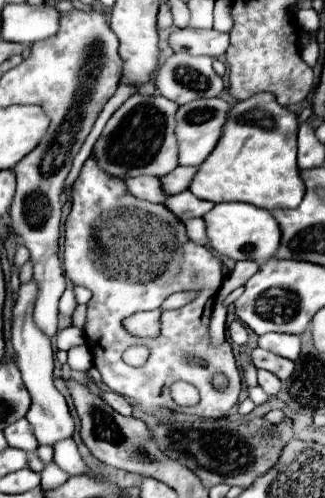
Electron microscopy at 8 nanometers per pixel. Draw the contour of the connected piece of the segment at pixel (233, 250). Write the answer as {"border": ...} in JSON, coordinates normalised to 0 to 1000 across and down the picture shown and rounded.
{"border":[[[668,408],[625,440],[637,448],[643,492],[674,512],[711,516],[723,524],[772,520],[809,528],[828,516],[840,516],[846,504],[858,500],[865,464],[858,452],[846,448],[846,436],[822,420],[797,420],[766,408]]]}

